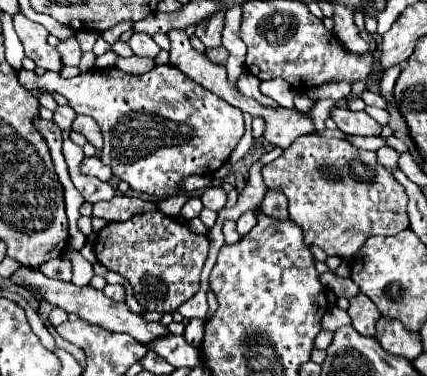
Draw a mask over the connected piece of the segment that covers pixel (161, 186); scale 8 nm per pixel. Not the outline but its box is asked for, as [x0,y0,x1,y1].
[18,65,244,199]

